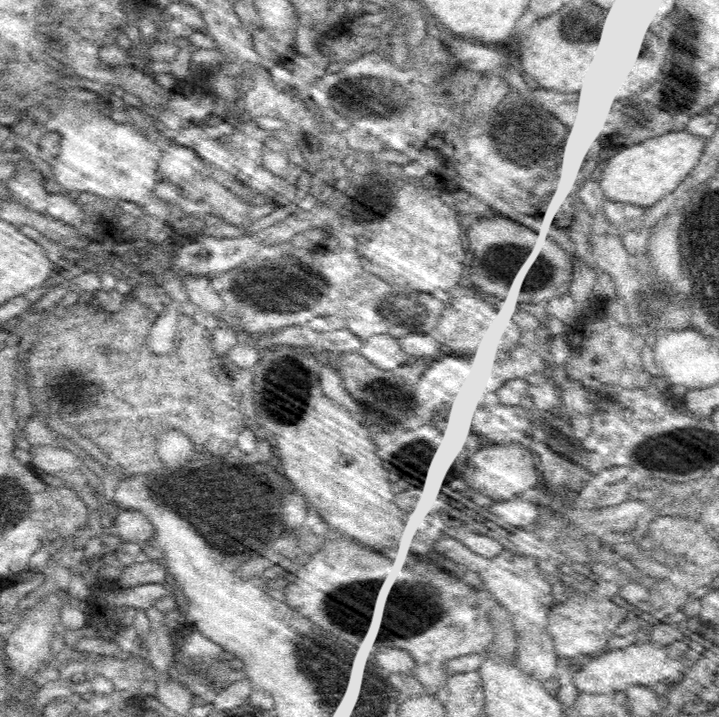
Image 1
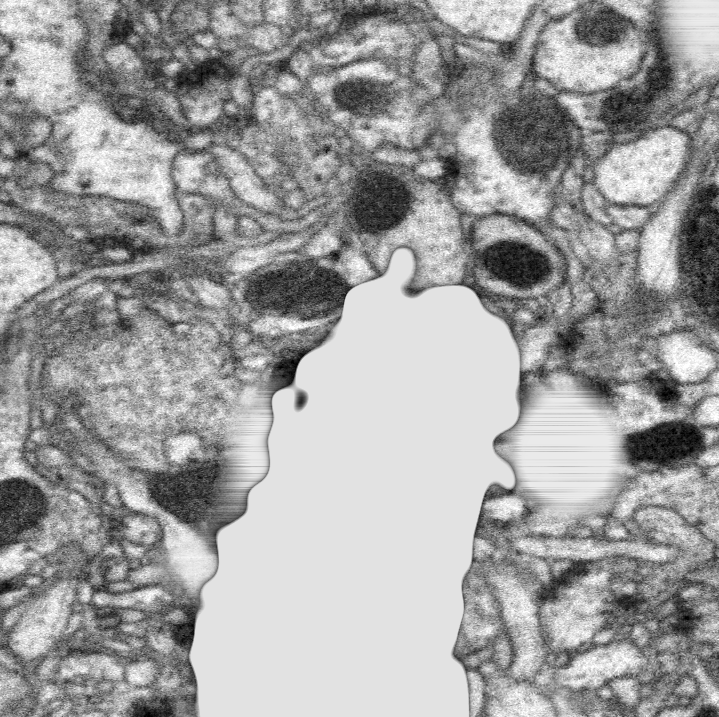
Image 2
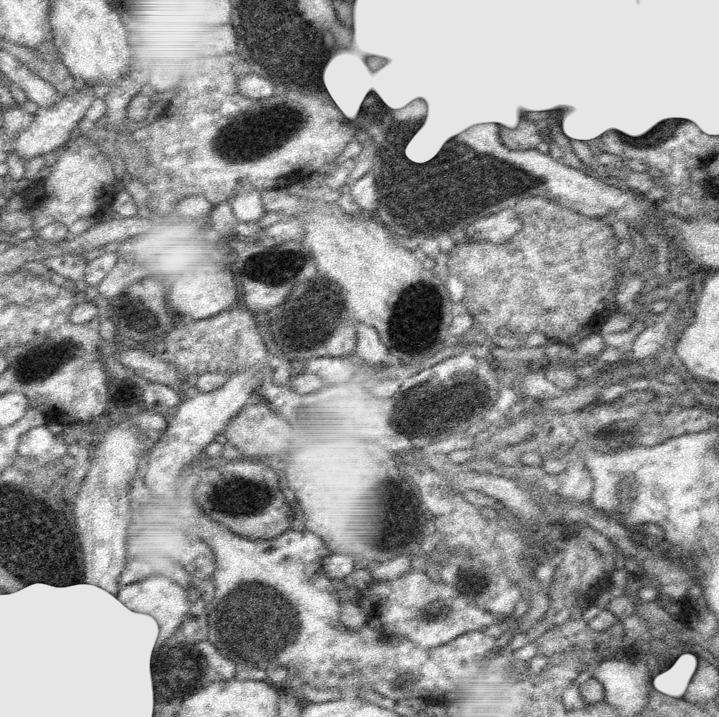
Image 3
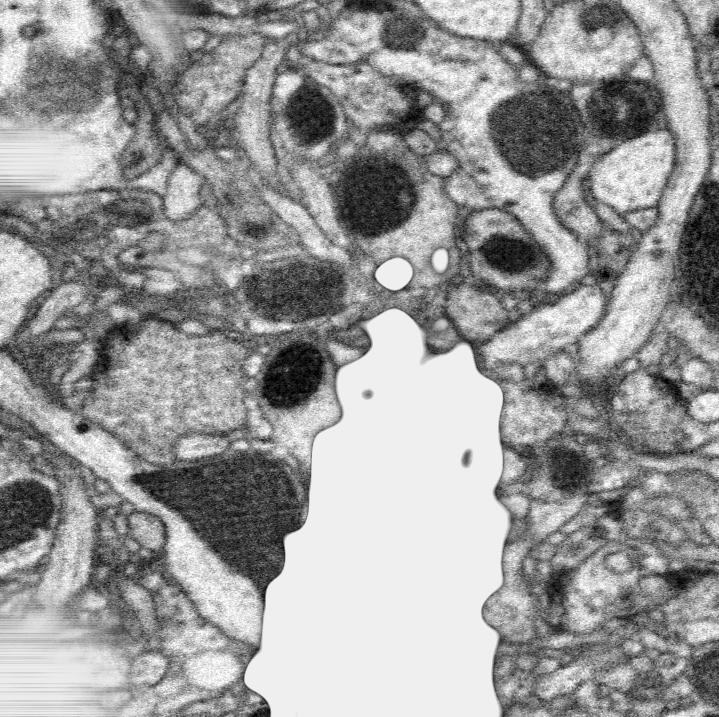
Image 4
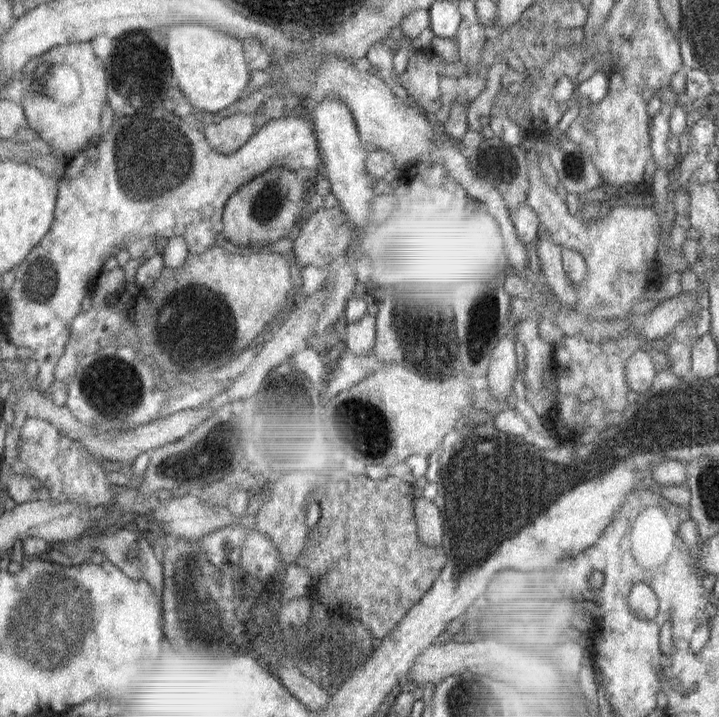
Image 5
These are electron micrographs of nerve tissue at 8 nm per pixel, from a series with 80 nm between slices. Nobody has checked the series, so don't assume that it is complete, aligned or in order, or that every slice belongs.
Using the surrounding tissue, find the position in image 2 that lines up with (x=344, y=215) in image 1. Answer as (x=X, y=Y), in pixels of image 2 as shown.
(x=357, y=220)

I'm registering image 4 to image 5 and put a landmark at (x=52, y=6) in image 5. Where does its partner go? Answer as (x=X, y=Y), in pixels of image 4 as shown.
(x=675, y=13)

